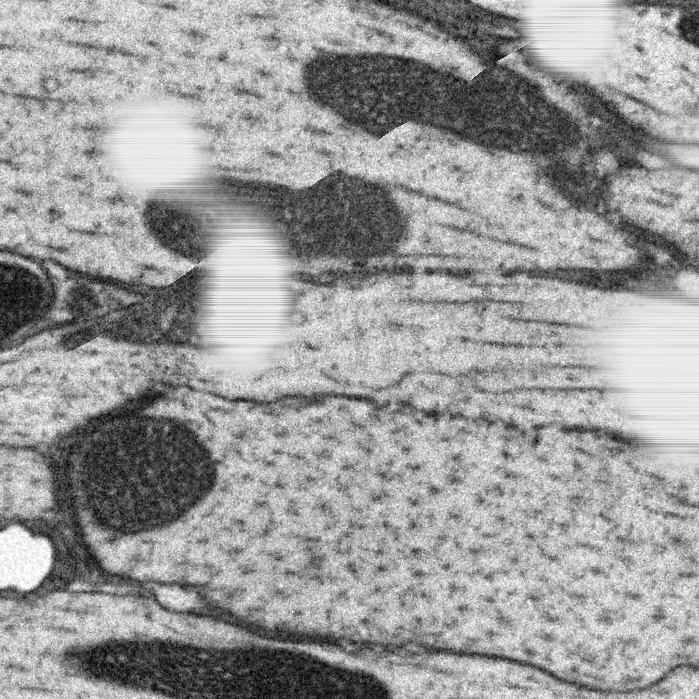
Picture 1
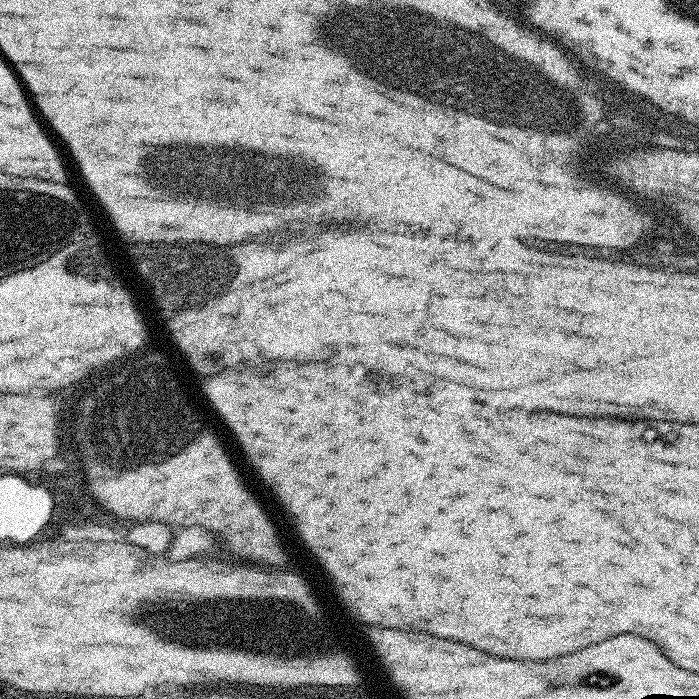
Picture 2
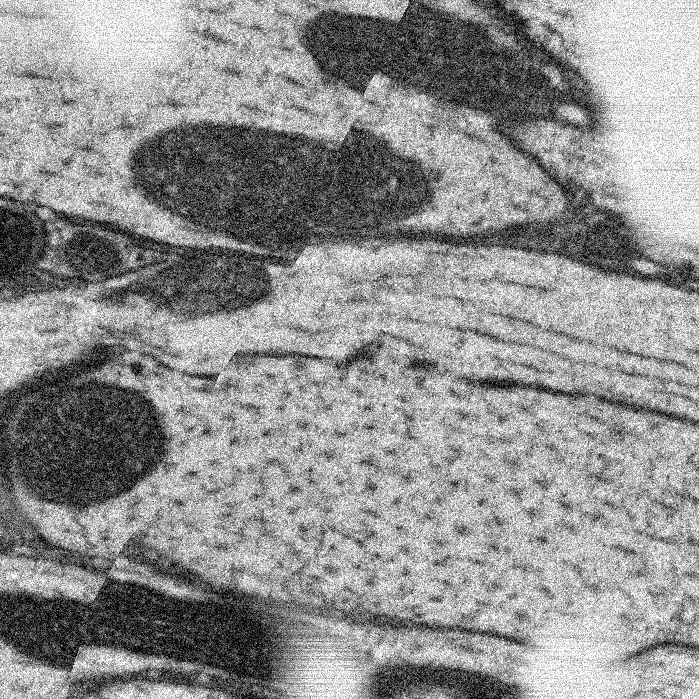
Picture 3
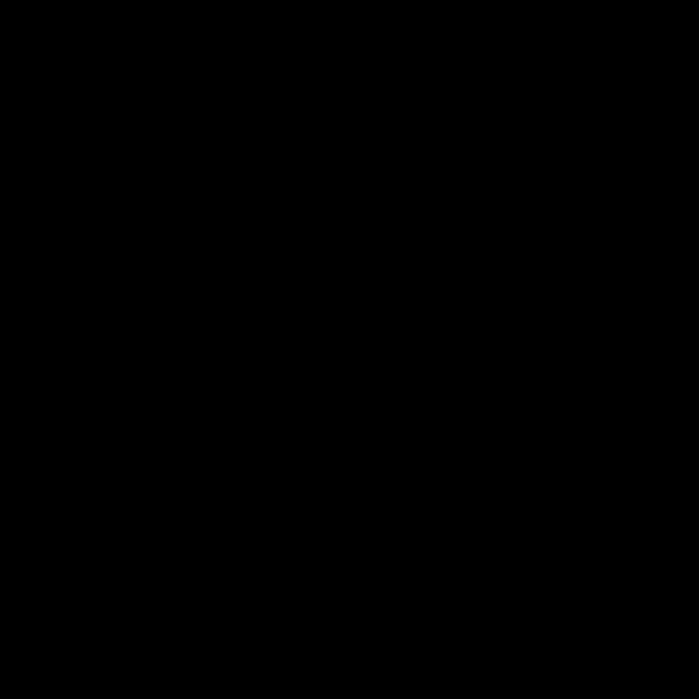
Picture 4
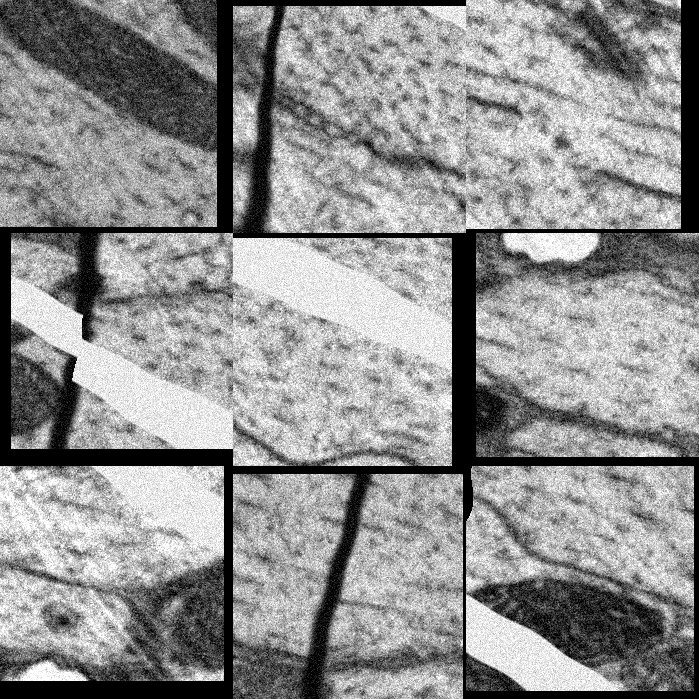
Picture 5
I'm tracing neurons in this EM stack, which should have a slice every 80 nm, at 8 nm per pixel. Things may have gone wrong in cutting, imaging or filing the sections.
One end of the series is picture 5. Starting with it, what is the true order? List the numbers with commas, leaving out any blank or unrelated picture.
5, 2, 1, 3

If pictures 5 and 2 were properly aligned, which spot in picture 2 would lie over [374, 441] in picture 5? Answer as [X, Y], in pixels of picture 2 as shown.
[590, 626]

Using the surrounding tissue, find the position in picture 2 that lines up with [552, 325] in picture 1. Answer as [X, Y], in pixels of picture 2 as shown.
[503, 290]

